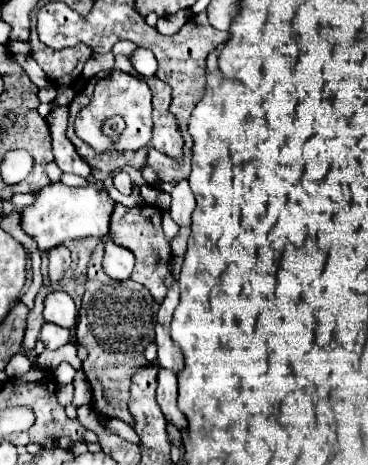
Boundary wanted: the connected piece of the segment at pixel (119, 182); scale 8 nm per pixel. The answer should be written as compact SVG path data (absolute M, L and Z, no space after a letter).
M117 172L113 176L113 184L121 194L131 194L131 178L127 172Z

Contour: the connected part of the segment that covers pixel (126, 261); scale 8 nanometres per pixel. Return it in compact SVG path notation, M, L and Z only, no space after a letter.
M105 236L105 258L103 258L103 270L109 278L127 280L131 276L135 264L135 256L127 250L111 242L111 238Z

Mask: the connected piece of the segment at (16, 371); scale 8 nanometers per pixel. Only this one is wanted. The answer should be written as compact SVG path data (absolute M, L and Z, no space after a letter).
M19 352L19 354L15 354L15 356L9 360L5 372L7 372L9 378L13 378L13 376L21 376L21 374L25 374L29 368L31 368L31 360L29 360L23 352Z

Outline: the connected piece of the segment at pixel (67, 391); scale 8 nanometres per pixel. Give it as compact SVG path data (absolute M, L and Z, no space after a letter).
M72 384L58 385L56 397L58 402L63 407L71 405L73 396L74 396L74 386Z

